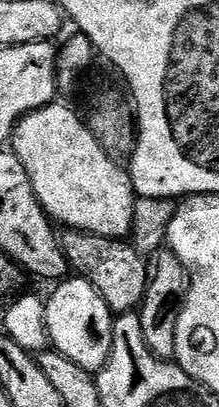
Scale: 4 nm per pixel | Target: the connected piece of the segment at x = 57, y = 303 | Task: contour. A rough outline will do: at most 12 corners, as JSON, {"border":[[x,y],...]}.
{"border":[[62,279],[45,300],[49,342],[96,374],[115,314],[99,290]]}

